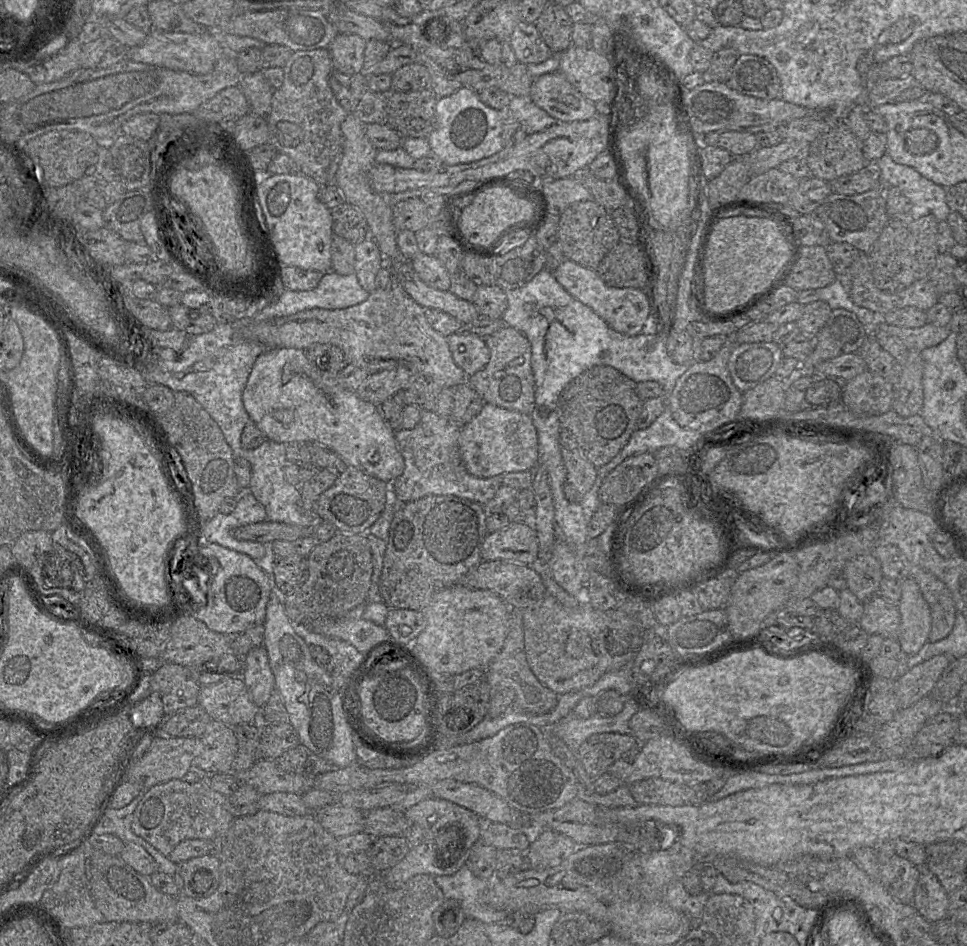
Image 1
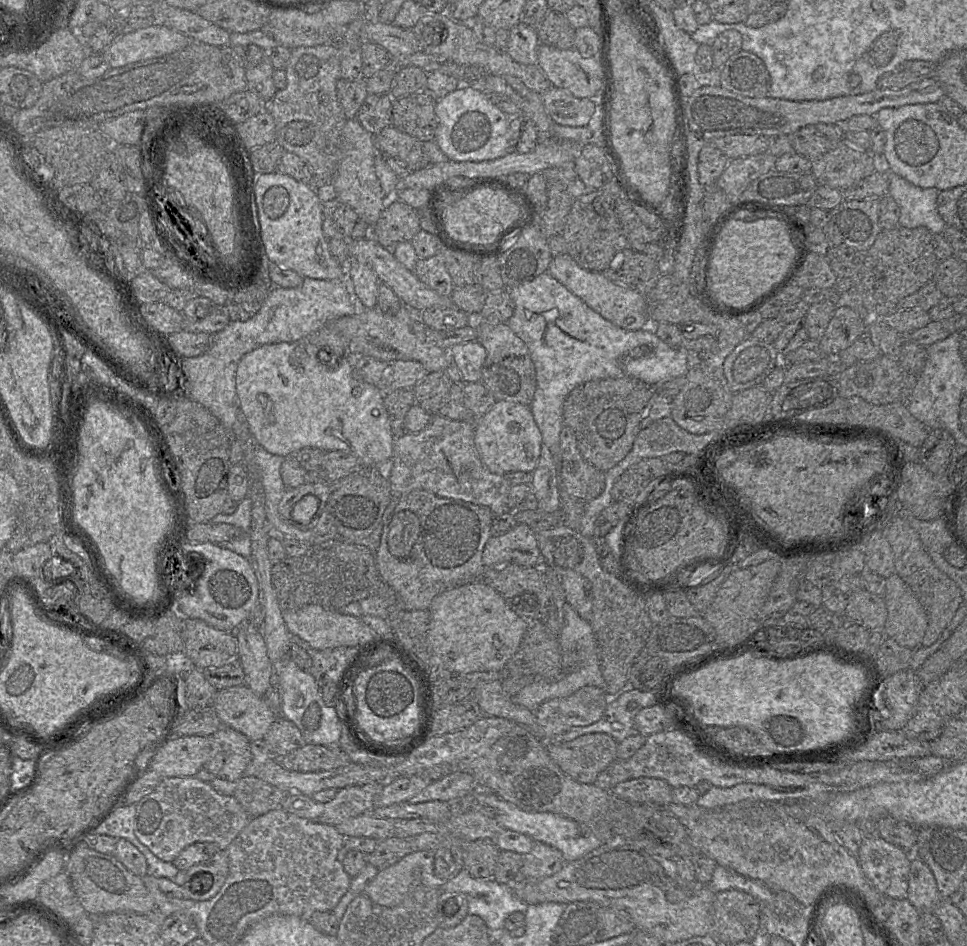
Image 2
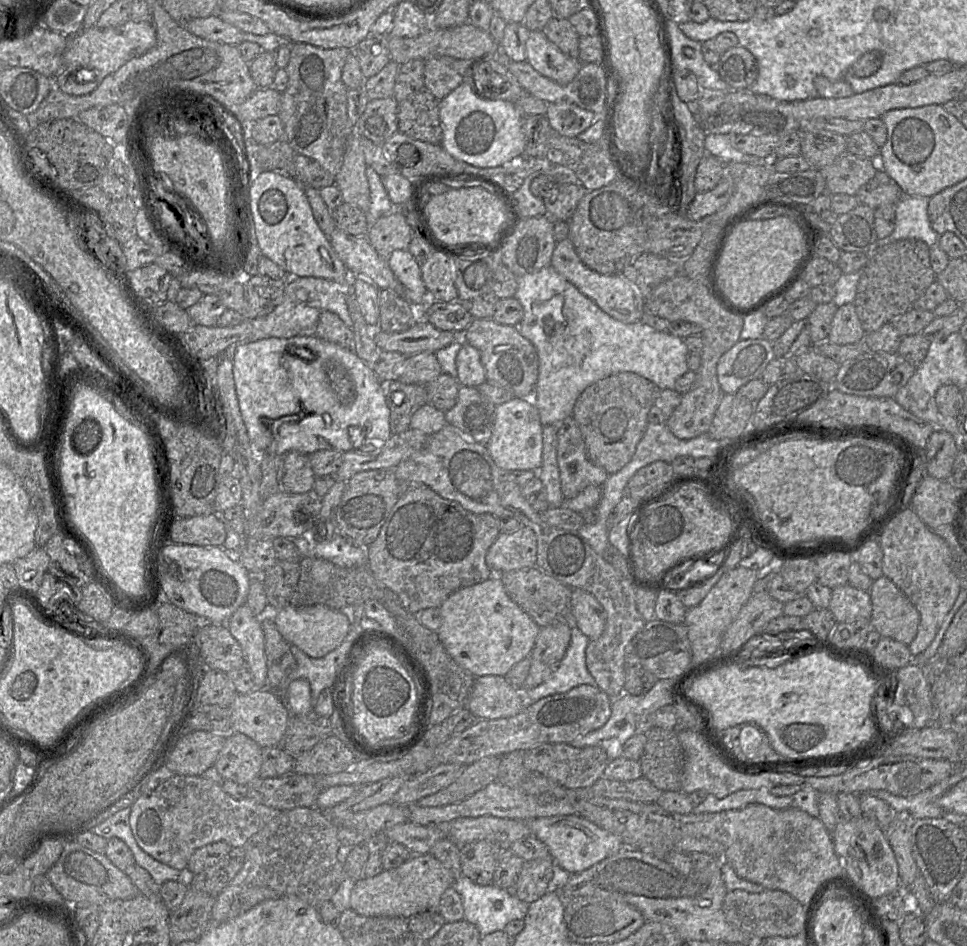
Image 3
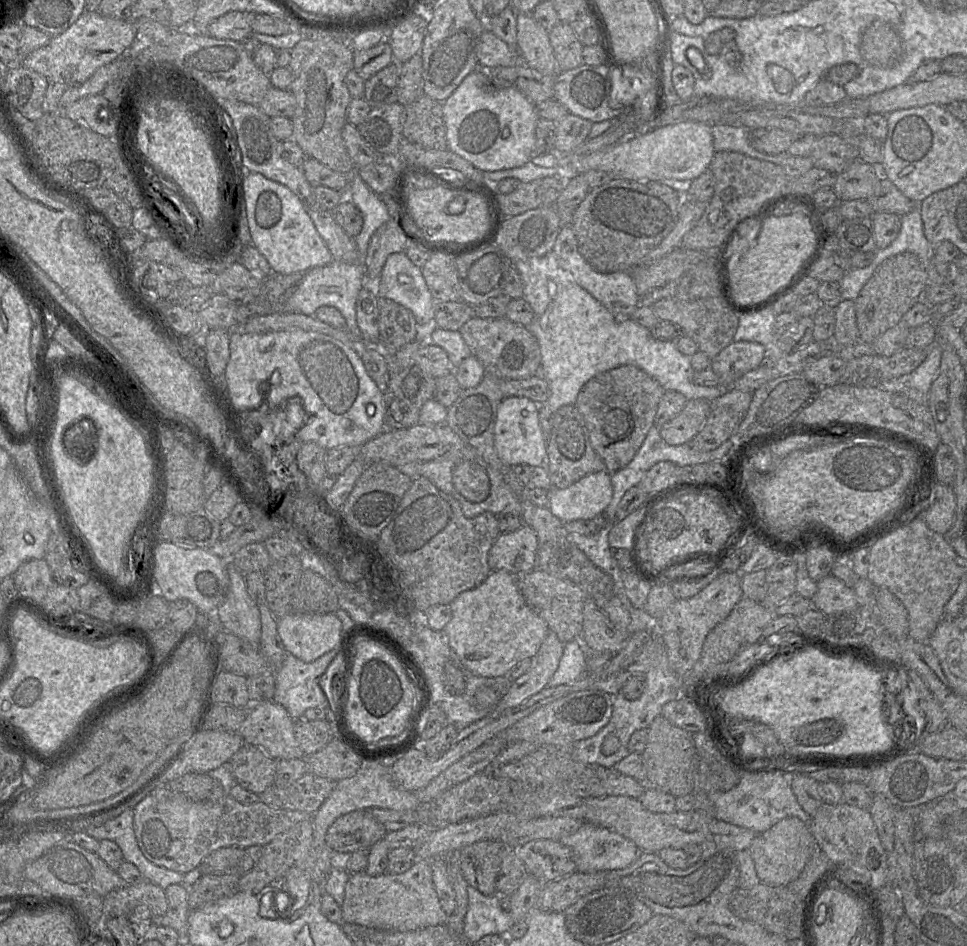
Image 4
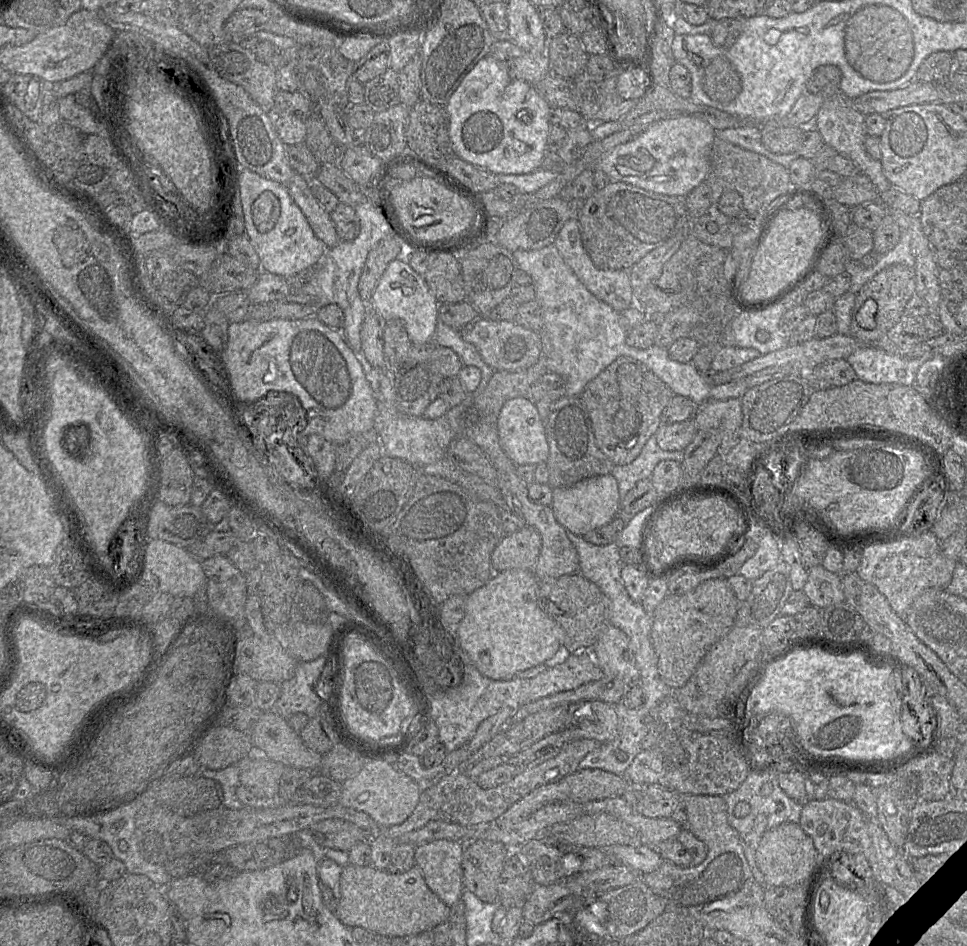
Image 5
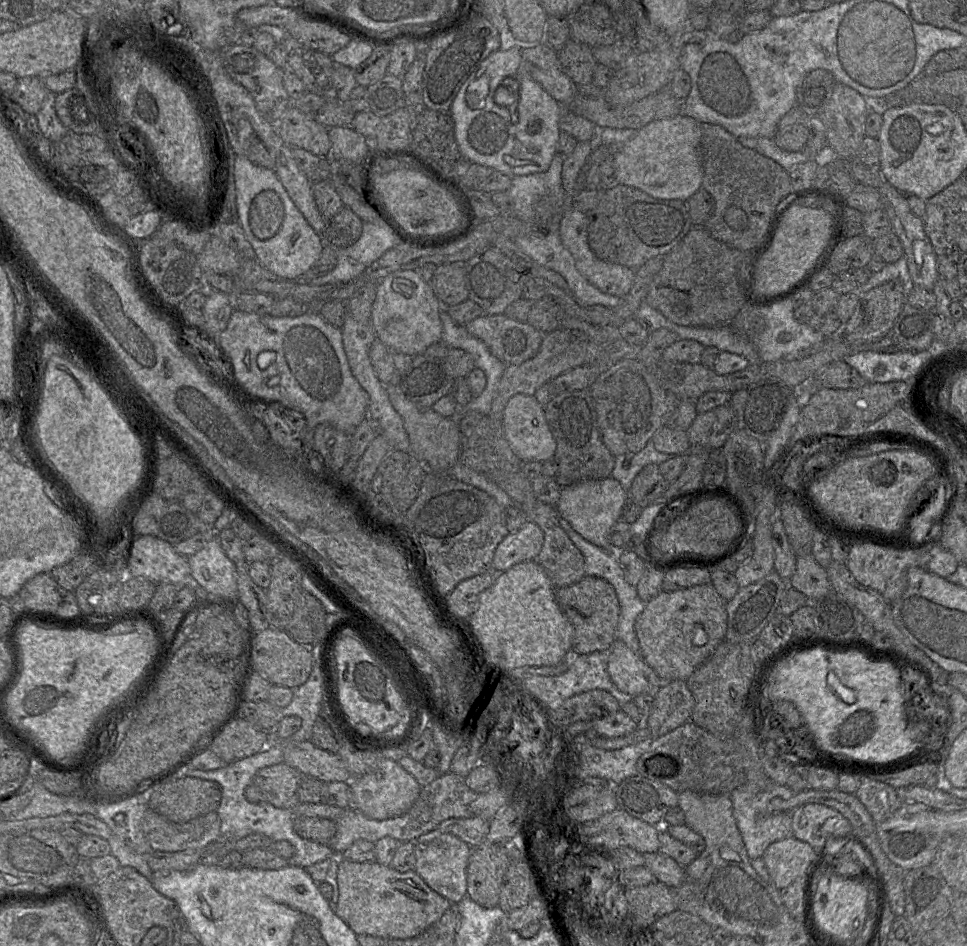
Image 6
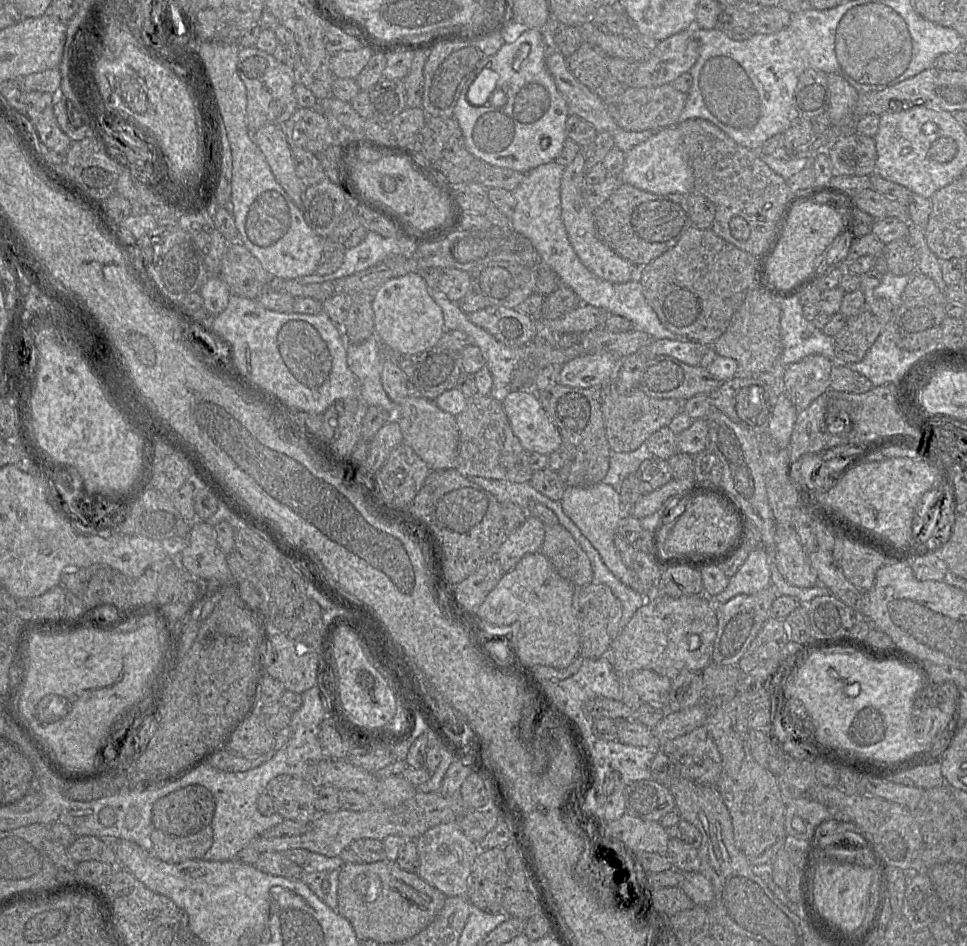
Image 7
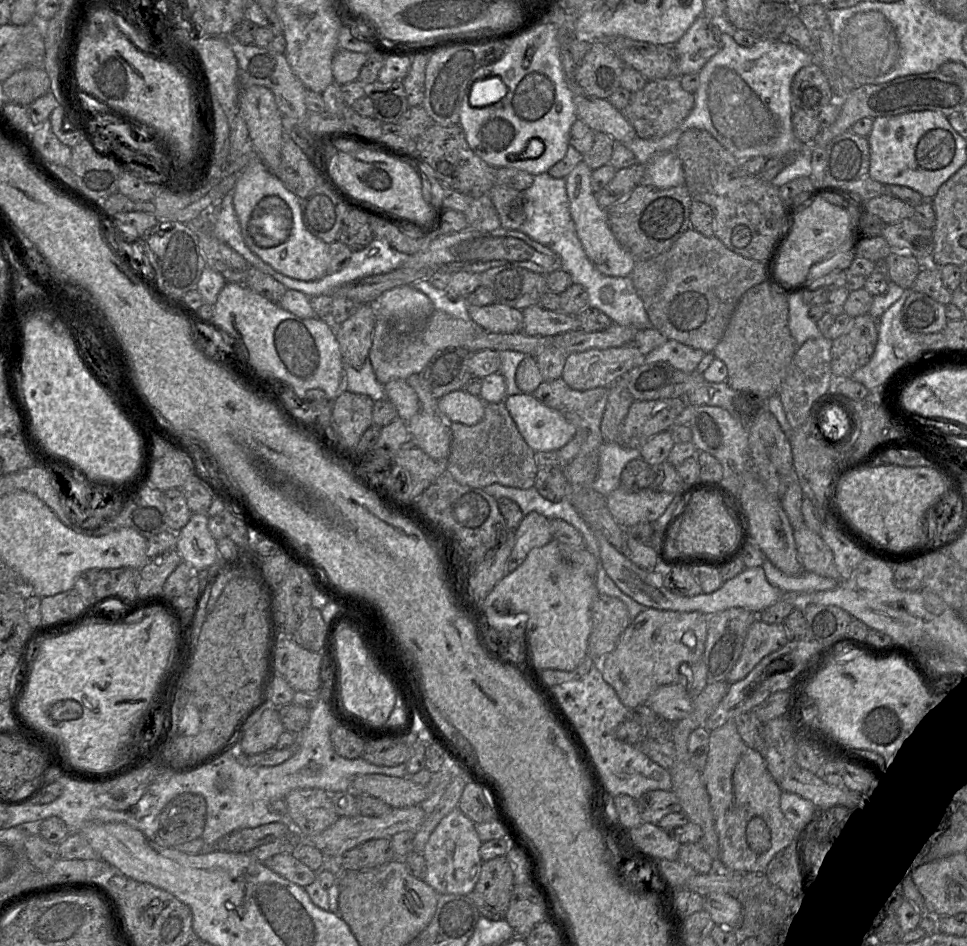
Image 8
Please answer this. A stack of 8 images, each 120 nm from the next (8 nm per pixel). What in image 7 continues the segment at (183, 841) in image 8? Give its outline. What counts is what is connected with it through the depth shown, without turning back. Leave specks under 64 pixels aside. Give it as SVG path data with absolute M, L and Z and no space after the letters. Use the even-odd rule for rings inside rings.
M189 785L160 798L152 809L152 854L168 863L181 863L191 859L202 859L213 841L211 821L214 810L215 801L212 793L201 785Z

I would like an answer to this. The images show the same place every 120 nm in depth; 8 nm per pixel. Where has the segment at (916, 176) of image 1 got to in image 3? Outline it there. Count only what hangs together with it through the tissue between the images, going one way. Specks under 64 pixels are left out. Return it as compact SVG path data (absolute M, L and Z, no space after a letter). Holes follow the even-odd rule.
M902 195L895 204L895 228L887 238L877 238L877 247L904 239L921 240L929 247L937 245L939 235L931 228L927 214L929 199Z

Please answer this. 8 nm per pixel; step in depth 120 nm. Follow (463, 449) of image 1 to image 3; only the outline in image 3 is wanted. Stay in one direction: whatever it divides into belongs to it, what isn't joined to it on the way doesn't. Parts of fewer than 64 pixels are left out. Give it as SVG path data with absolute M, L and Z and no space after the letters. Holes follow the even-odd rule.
M513 398L497 405L492 436L486 445L495 464L508 472L537 472L542 465L543 425L539 412L530 398Z

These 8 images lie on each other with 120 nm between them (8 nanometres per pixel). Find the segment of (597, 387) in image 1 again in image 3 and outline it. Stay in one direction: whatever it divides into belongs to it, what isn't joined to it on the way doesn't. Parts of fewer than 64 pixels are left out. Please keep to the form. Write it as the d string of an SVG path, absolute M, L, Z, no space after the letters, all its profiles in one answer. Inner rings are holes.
M621 372L588 386L575 402L572 416L581 429L587 456L611 475L627 465L648 425L648 413L658 394L651 381L632 372Z

